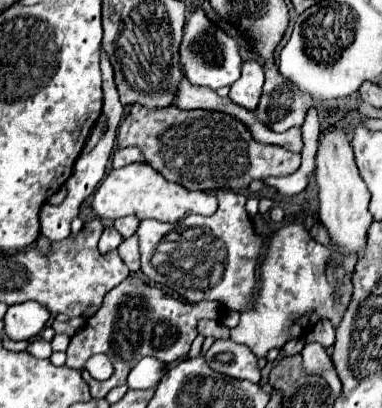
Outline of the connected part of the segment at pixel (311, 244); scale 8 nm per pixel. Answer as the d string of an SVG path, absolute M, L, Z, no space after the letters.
M303 222L281 224L267 242L267 252L259 270L259 294L247 312L241 314L241 322L231 330L231 340L251 346L257 358L265 358L271 348L281 348L293 338L301 338L311 330L311 314L319 314L319 320L329 320L333 328L339 326L351 296L351 278L345 286L329 286L325 278L325 266L329 262L329 250L311 238Z

